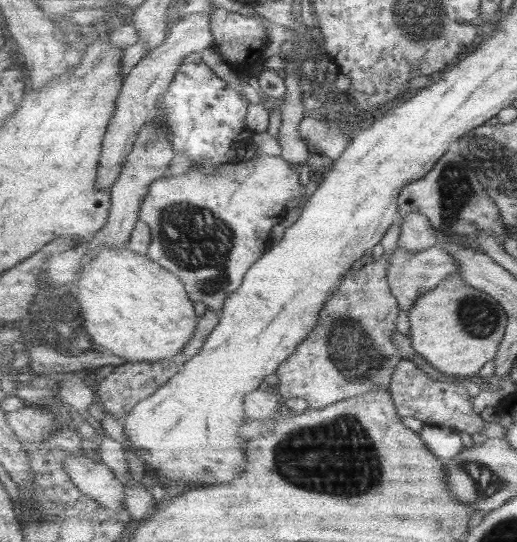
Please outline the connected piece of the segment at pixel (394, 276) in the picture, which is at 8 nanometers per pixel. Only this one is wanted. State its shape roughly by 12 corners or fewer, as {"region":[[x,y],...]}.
{"region":[[398,245],[388,269],[400,308],[460,274],[443,246],[409,252]]}

